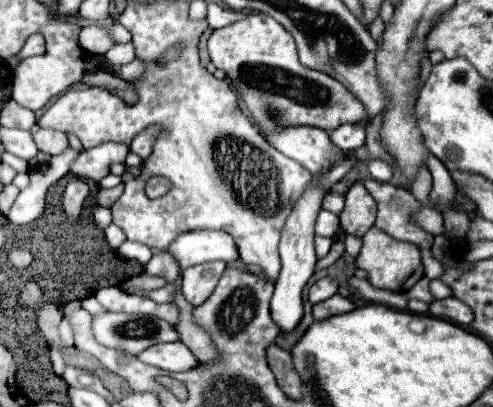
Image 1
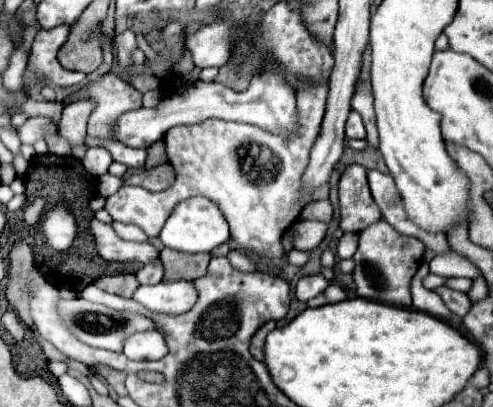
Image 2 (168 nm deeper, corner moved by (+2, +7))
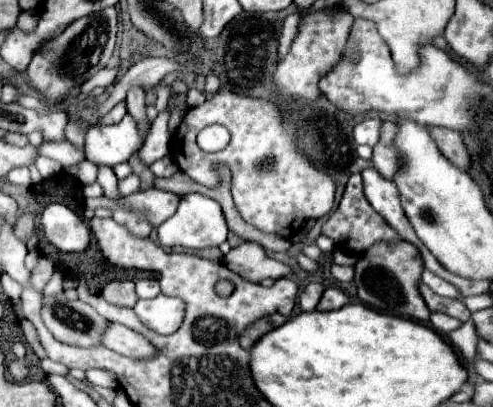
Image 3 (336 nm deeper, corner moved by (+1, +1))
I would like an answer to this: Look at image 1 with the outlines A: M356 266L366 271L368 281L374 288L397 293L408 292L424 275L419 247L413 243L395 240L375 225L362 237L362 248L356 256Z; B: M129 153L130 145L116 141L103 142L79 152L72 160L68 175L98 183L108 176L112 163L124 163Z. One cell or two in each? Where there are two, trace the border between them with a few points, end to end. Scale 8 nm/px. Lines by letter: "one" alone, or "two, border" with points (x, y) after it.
A: one
B: one

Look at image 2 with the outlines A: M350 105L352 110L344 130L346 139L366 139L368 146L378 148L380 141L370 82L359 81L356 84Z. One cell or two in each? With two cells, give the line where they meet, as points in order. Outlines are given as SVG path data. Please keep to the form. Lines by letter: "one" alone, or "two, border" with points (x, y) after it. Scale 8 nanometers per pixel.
A: two, border (352, 110), (361, 117), (366, 138)

